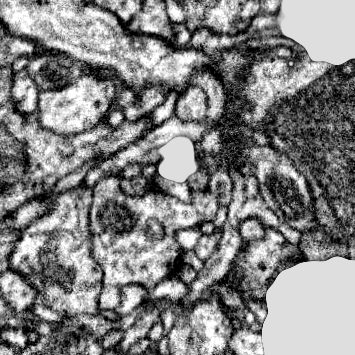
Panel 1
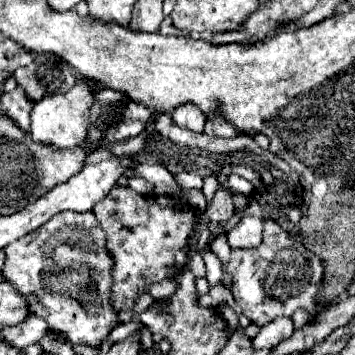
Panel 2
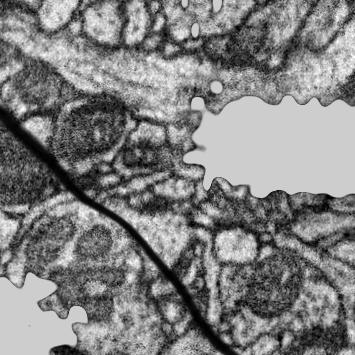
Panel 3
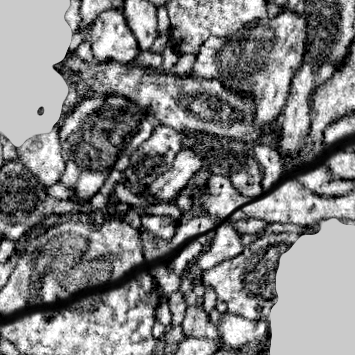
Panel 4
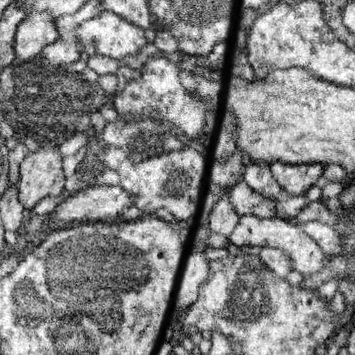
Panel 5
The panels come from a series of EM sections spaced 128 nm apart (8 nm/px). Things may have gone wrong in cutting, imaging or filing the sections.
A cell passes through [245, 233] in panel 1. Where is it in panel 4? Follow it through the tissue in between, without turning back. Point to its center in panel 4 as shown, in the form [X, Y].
[227, 247]

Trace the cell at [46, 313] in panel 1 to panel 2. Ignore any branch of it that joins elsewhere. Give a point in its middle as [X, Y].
[22, 335]

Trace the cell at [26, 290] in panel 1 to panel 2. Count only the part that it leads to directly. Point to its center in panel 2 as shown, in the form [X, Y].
[3, 306]

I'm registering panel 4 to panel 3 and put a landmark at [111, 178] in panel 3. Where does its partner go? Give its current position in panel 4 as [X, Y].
[127, 187]

